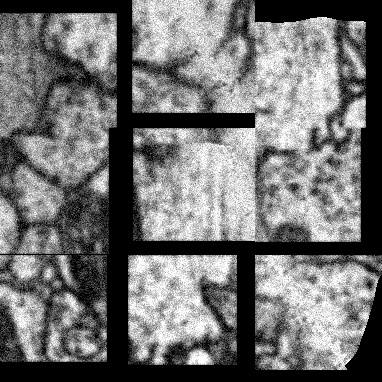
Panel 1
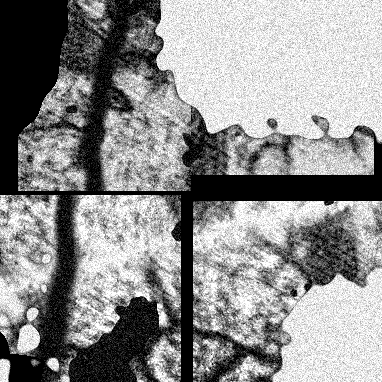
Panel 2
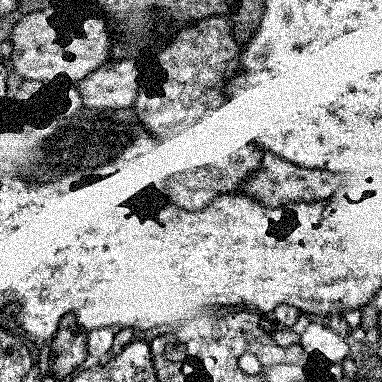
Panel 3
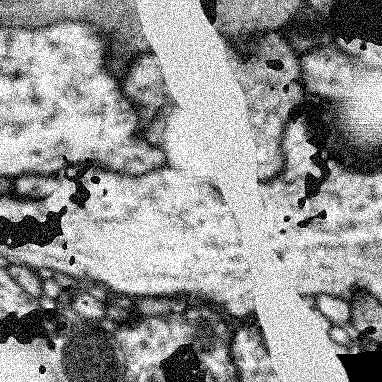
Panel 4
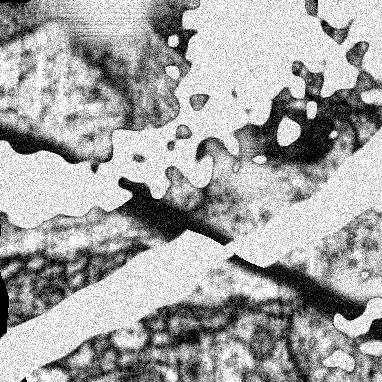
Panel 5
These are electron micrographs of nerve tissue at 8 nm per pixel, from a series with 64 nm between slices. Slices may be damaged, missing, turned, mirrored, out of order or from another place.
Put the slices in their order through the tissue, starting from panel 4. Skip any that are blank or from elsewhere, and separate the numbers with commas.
4, 5, 3, 1, 2

